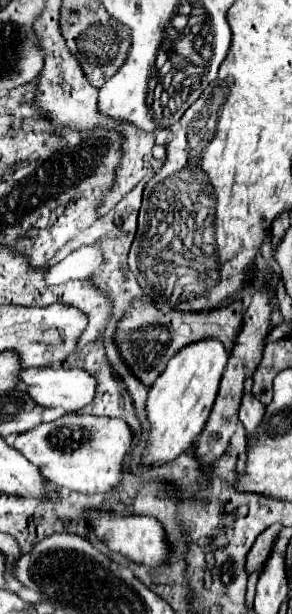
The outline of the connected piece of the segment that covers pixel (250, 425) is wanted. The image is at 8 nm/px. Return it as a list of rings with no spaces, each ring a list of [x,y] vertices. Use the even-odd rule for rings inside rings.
[[[252,394],[242,396],[242,406],[240,406],[238,418],[244,424],[250,438],[256,438],[256,428],[260,426],[262,418],[264,418],[264,410],[266,410],[266,406],[262,402],[258,402]]]

